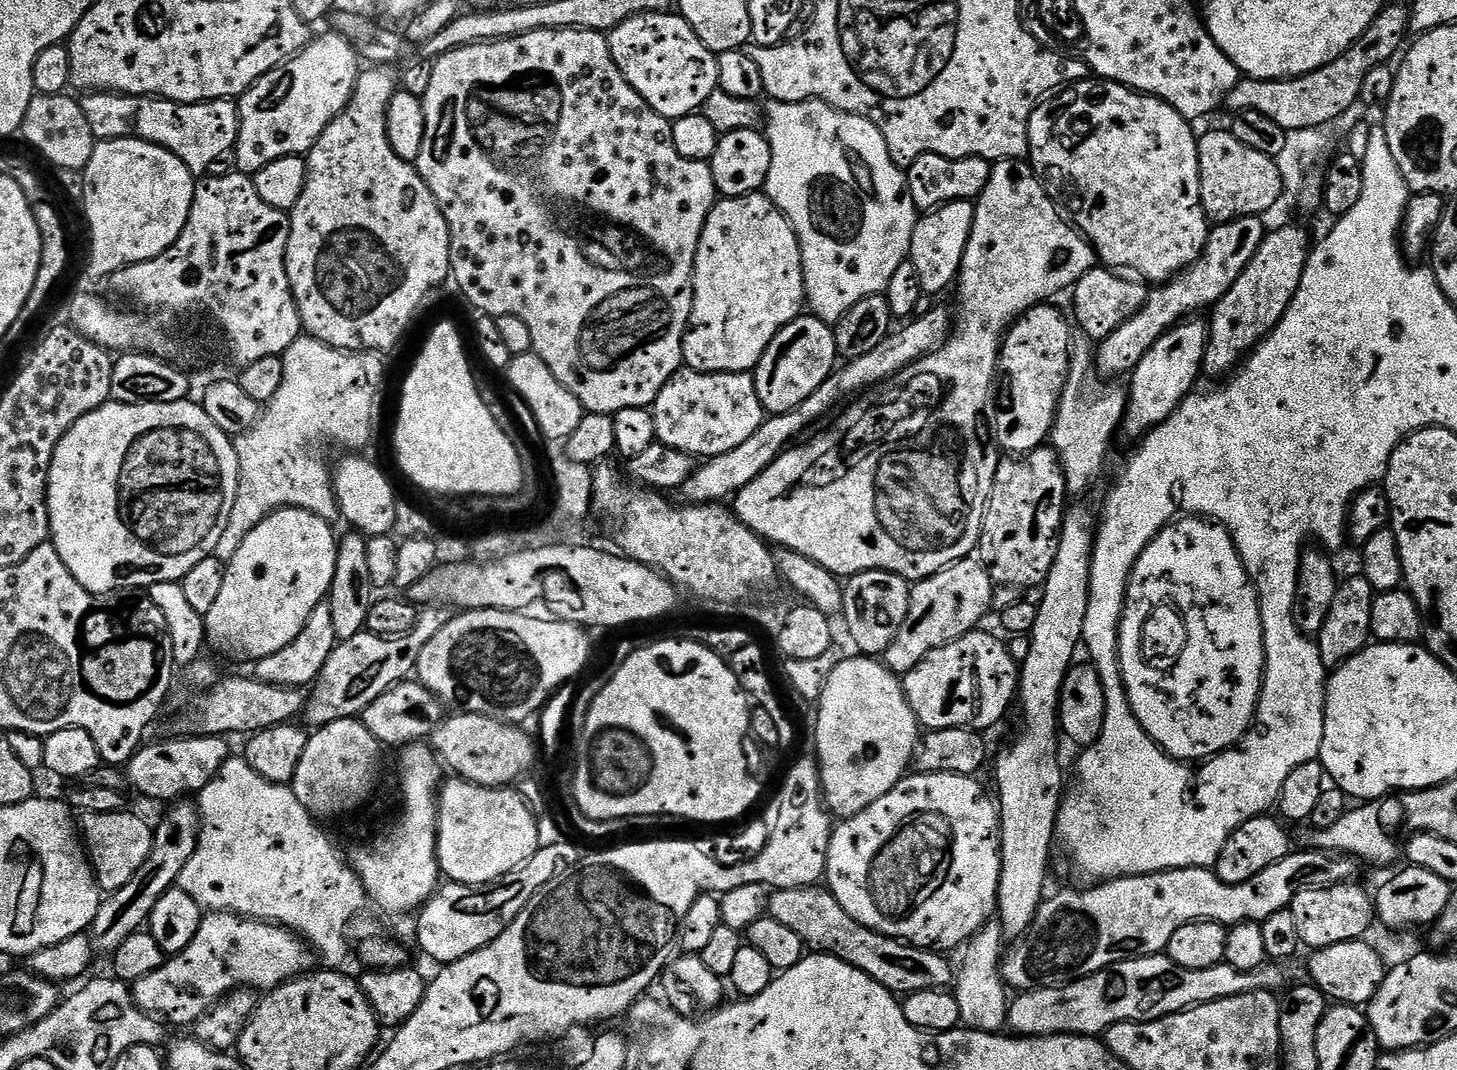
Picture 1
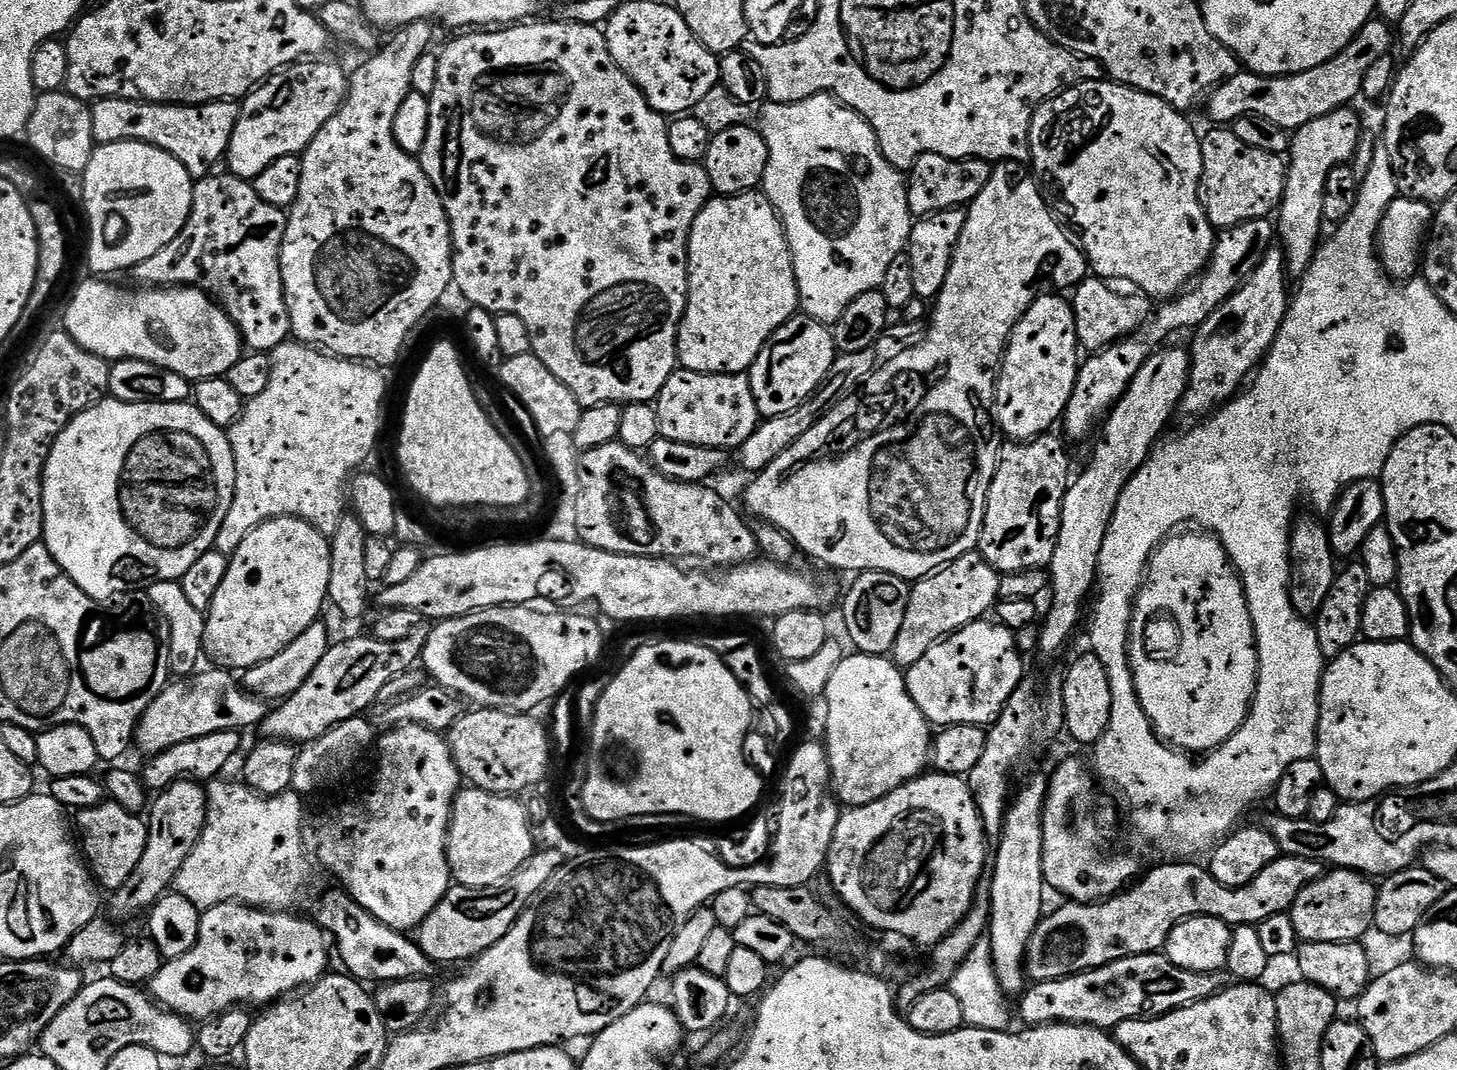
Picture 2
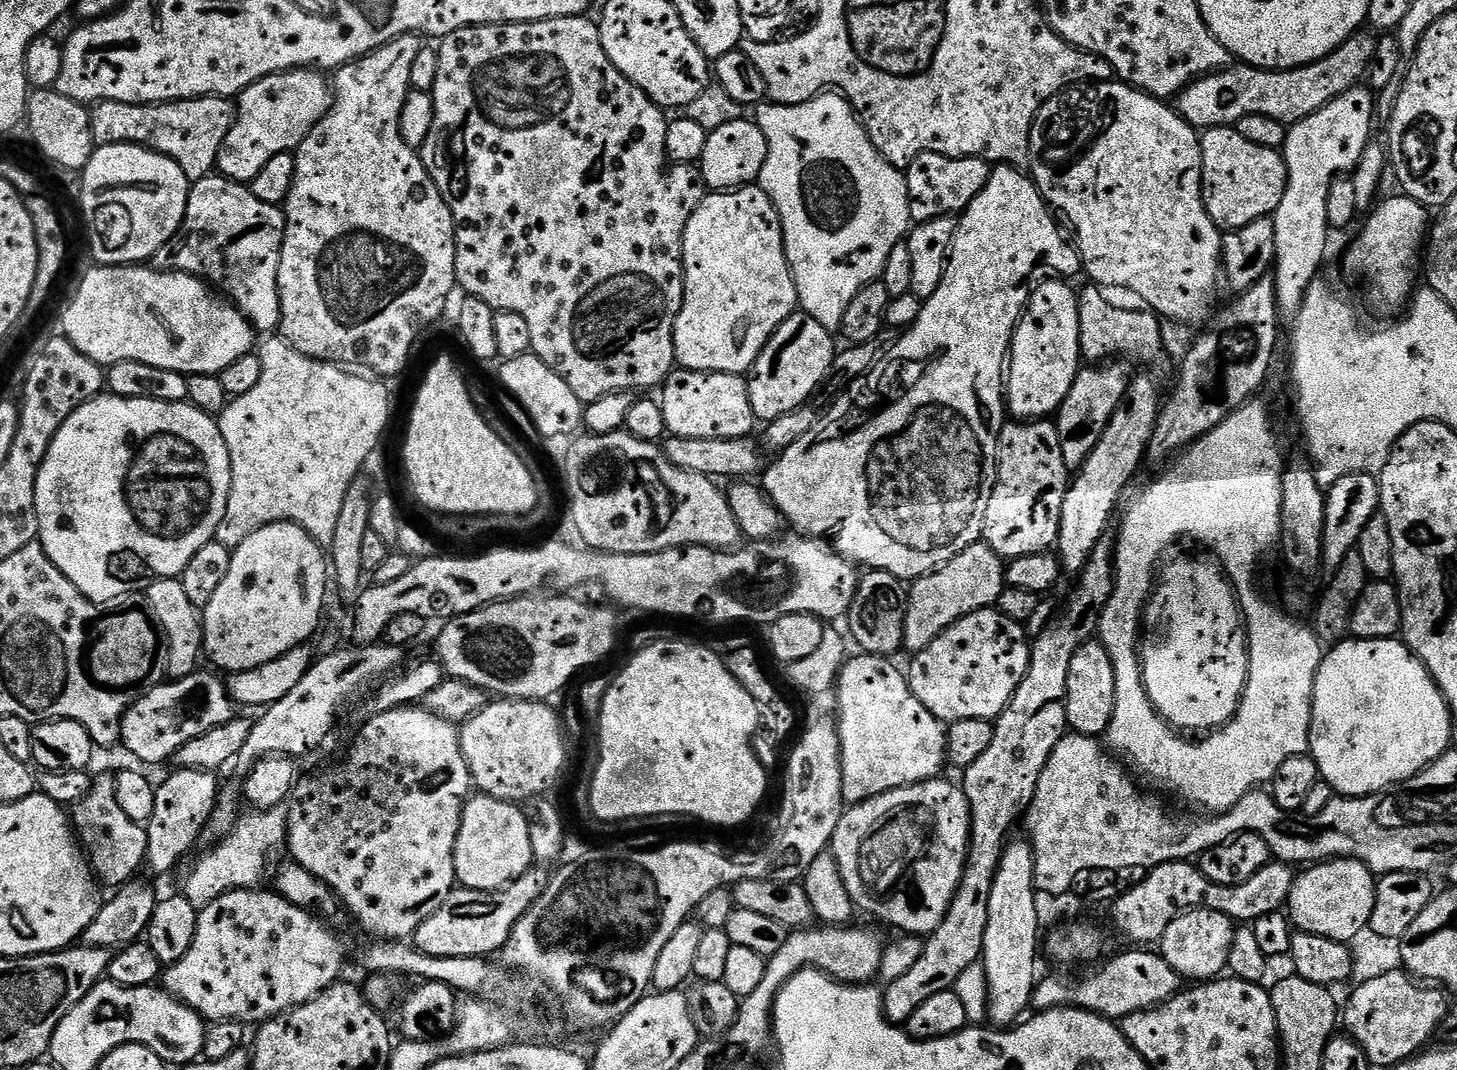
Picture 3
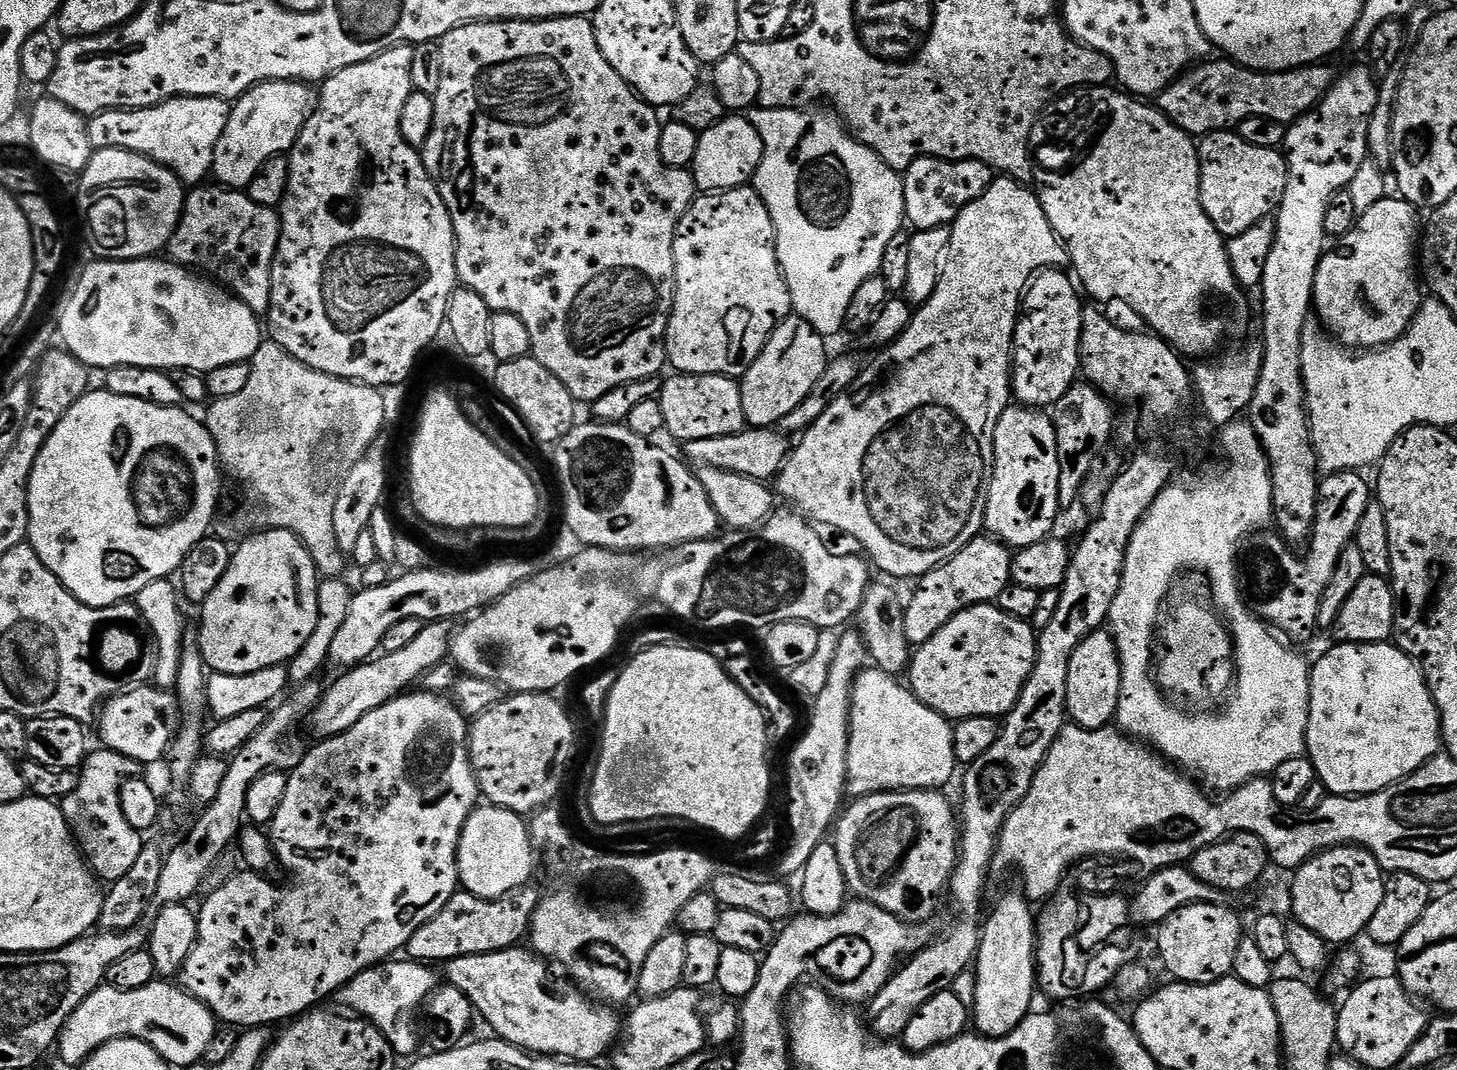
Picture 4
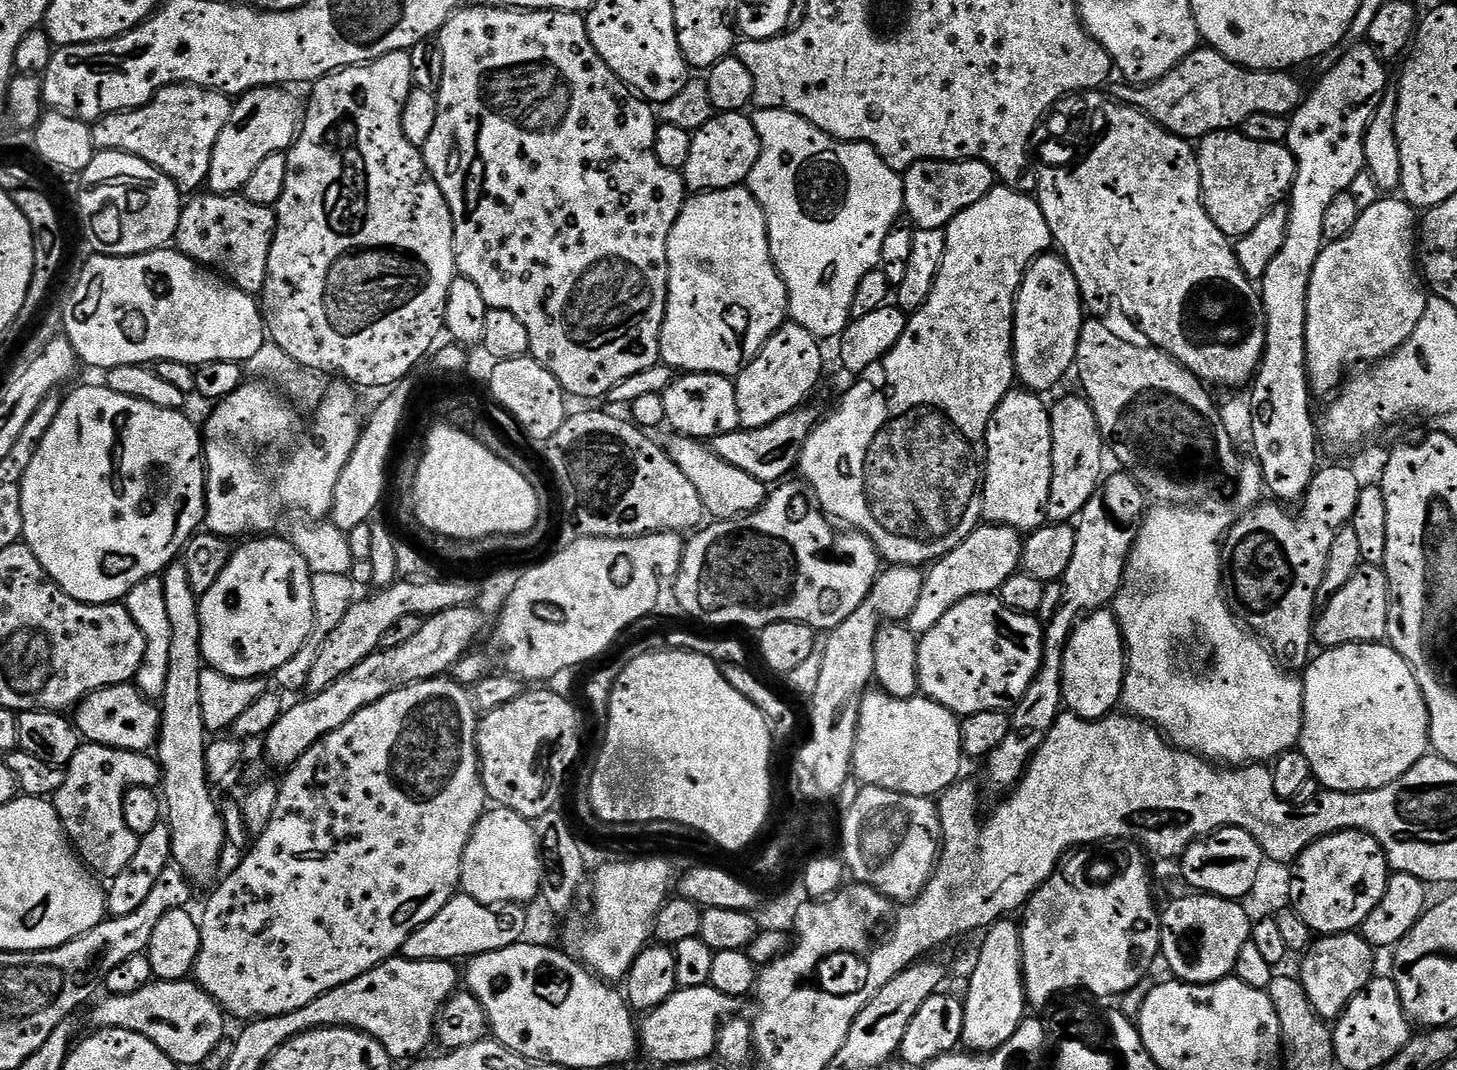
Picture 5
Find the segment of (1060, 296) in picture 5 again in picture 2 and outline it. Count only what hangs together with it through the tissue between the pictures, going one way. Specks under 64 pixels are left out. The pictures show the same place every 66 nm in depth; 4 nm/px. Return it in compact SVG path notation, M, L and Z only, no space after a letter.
M1041 294L1026 310L1026 314L1016 323L1012 337L1008 340L1007 349L1002 357L1002 367L996 377L996 402L992 405L992 415L997 429L1012 442L1035 440L1053 431L1052 428L1061 423L1066 402L1070 402L1078 359L1078 345L1076 342L1076 323L1072 313L1071 303L1060 296Z

